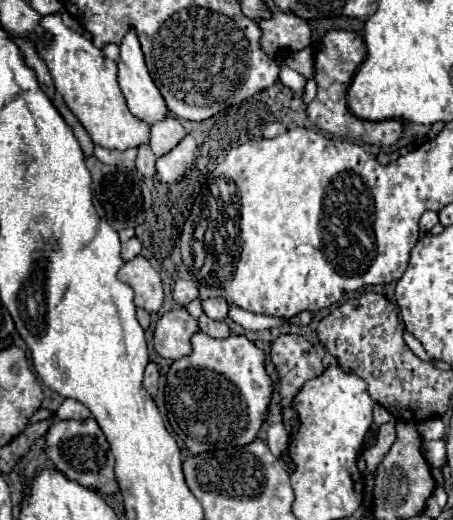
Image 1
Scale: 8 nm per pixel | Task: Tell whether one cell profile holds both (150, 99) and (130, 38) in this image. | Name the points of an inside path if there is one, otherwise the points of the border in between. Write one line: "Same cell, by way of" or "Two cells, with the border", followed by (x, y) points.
Same cell, by way of (146, 98), (136, 83), (134, 58)

